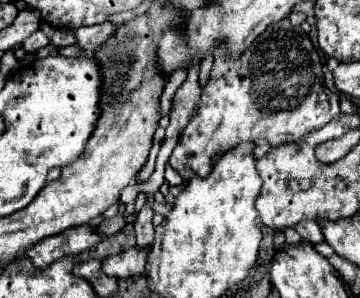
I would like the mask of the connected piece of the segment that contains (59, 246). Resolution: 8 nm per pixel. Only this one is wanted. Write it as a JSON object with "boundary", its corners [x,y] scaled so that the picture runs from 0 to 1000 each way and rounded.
{"boundary":[[[225,755],[208,768],[197,762],[197,775],[169,775],[164,789],[114,802],[108,815],[86,822],[69,856],[86,869],[97,903],[131,903],[147,876],[186,856],[231,849],[275,809],[286,809],[286,795],[275,795],[247,755]]]}

